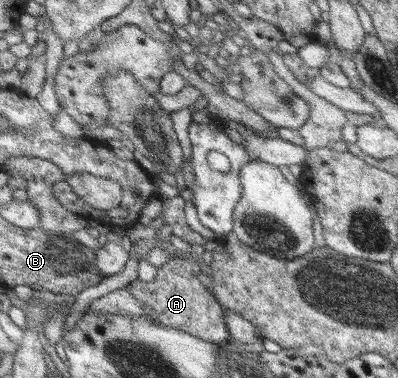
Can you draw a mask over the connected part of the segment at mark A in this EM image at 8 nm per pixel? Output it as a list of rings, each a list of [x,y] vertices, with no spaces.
[[[182,256],[171,257],[166,264],[157,268],[152,281],[143,281],[138,277],[126,287],[130,289],[130,295],[142,303],[142,316],[145,319],[168,328],[177,328],[206,343],[226,344],[230,338],[226,328],[225,309],[199,280],[200,272],[198,262]]]

